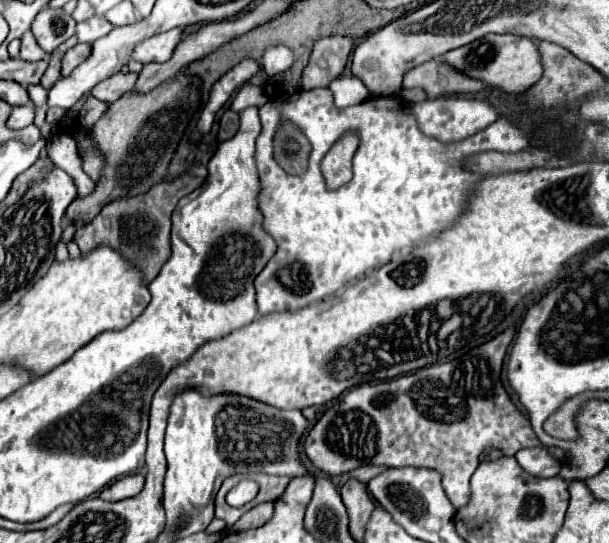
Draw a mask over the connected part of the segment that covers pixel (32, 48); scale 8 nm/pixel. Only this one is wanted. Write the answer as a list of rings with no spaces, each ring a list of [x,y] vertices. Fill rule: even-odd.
[[[26,33],[26,35],[22,37],[20,57],[22,57],[24,61],[38,61],[38,59],[44,59],[44,57],[46,57],[46,51],[40,49],[40,45],[36,43],[36,39],[34,39],[32,33]]]

